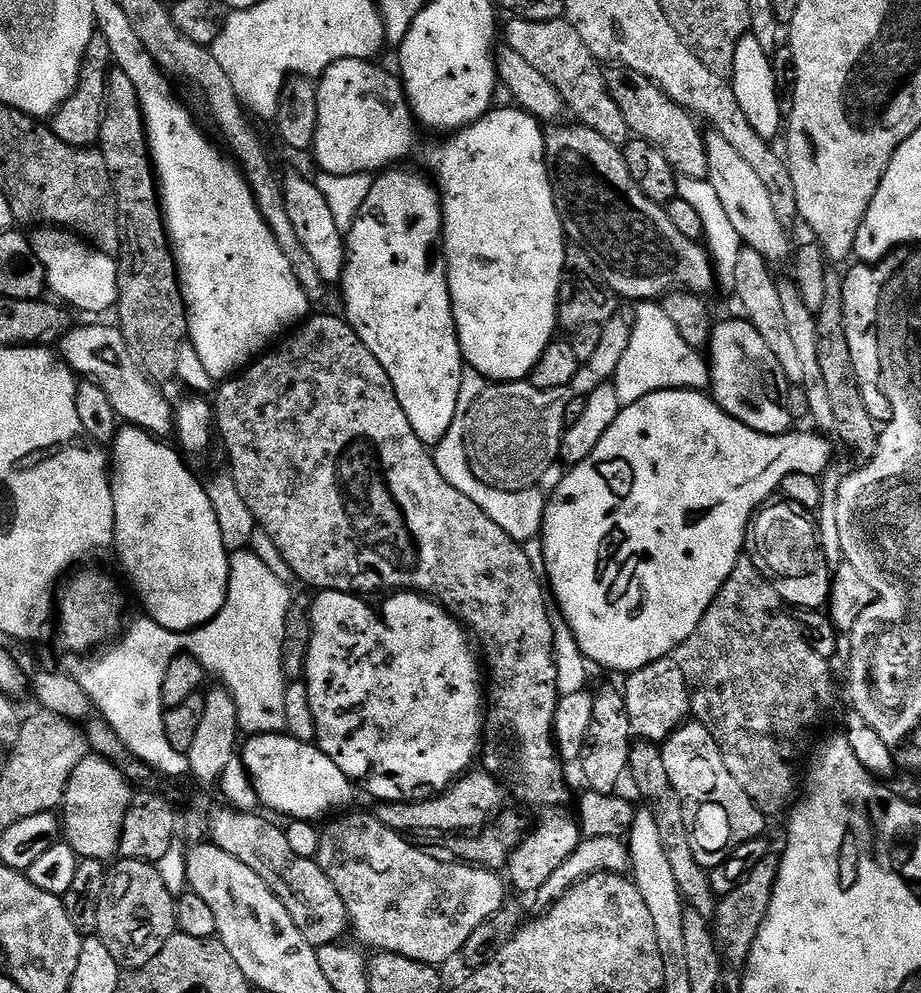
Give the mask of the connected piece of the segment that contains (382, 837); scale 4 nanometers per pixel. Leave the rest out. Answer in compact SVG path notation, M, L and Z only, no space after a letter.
M355 812L333 819L333 824L320 832L320 845L315 857L326 878L334 882L334 890L338 890L346 906L351 935L356 935L357 942L371 950L393 952L420 964L444 966L451 956L459 957L464 951L466 938L470 938L484 920L489 920L499 908L504 907L505 881L486 868L463 862L443 864L427 856L422 849L415 848L408 841L411 839L382 826L376 815Z

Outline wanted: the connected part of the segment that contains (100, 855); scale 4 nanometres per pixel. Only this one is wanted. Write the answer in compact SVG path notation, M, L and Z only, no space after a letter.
M90 754L78 762L78 770L74 770L66 786L62 805L62 836L81 860L108 862L119 853L126 814L134 795L133 785L125 769L120 767L119 763L104 756Z

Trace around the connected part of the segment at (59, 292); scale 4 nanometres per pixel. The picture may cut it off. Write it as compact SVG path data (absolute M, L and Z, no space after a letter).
M40 226L31 233L32 249L44 268L48 288L57 301L80 312L104 312L115 309L118 298L117 261L93 248L87 240L62 228Z

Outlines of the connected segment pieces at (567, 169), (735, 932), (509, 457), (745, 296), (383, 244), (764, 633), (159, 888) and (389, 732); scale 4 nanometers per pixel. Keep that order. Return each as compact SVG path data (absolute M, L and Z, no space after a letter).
M564 126L547 129L544 158L548 162L548 175L552 177L552 191L556 194L565 237L596 259L596 268L604 281L616 291L617 297L624 299L625 296L631 302L652 302L669 290L683 290L707 297L708 291L718 284L712 257L697 241L686 238L686 234L681 234L674 227L674 222L670 222L667 211L661 205L650 202L650 198L634 186L634 178L630 178L630 170L626 170L623 151L589 128L560 127Z
M769 854L762 858L762 862L758 862L758 866L754 866L754 874L750 874L750 878L746 878L746 882L738 886L738 890L734 890L717 903L714 931L716 942L720 945L723 959L729 969L740 970L748 963L754 938L758 938L758 930L770 910L770 898L774 894L779 869L780 856Z
M611 316L602 326L598 350L581 363L574 382L558 390L543 392L531 382L489 383L478 402L470 406L470 414L466 414L466 458L476 477L494 490L517 492L537 487L539 480L551 470L552 463L560 460L566 406L570 406L574 398L588 397L598 386L615 377L618 362L622 362L622 354L626 354L629 331L629 317Z
M747 246L741 247L738 254L738 270L734 270L734 289L736 296L740 299L740 304L744 307L743 315L749 324L754 326L766 338L766 346L770 346L770 351L778 358L778 362L784 371L784 379L789 385L802 385L802 365L800 355L797 353L790 335L790 326L786 322L784 311L782 310L782 297L778 295L780 284L772 277L773 265L764 259L758 250Z
M396 166L373 179L370 195L362 202L360 216L346 234L348 261L344 263L344 308L346 319L358 338L382 362L382 370L392 383L414 434L425 446L434 446L446 438L450 422L458 410L458 390L466 367L460 353L456 323L452 313L452 295L448 289L448 270L442 255L444 210L439 191L431 179L416 172L403 172Z
M742 558L736 563L730 578L726 578L722 590L718 590L714 602L706 610L702 622L698 622L694 634L690 634L690 638L686 638L686 642L682 642L676 649L674 658L678 662L682 674L686 674L686 686L692 693L691 715L699 723L704 724L706 730L710 730L710 734L714 734L714 742L718 742L718 750L722 750L726 770L730 770L730 774L734 774L734 782L738 782L738 786L742 786L742 790L746 790L750 802L754 802L754 806L758 806L758 810L766 818L778 815L784 807L785 811L793 803L798 792L796 771L800 768L800 751L804 748L803 740L811 734L812 728L819 726L820 719L831 710L832 699L836 696L836 688L832 685L833 665L826 658L822 658L822 654L810 650L810 642L805 638L800 625L797 624L795 615L786 607L783 598L774 590L774 586L768 581L767 576L756 569L752 560Z
M120 858L112 866L104 881L102 898L98 902L96 935L106 950L114 954L121 969L141 968L178 931L174 892L172 896L167 882L160 877L156 864Z
M400 590L389 596L392 597L385 602L384 613L379 616L359 595L321 591L312 602L312 637L302 680L308 685L310 710L314 710L315 743L330 758L330 762L334 762L334 766L338 766L338 770L342 770L342 774L346 774L349 780L364 780L364 788L373 796L373 801L422 800L443 792L473 767L472 759L475 756L477 759L482 748L482 733L486 723L486 688L482 683L481 661L472 657L473 645L470 643L469 633L460 621L452 619L443 606L418 592Z

